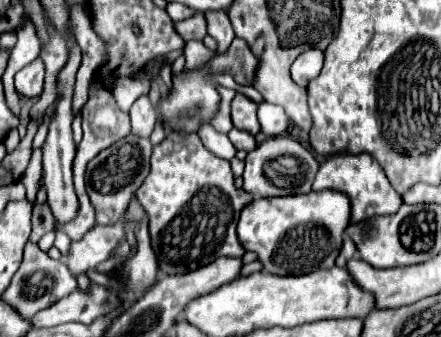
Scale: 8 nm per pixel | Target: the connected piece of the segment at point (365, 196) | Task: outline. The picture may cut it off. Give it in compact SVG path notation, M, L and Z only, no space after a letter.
M346 152L346 154L328 156L320 164L312 190L328 190L328 188L348 194L350 206L352 206L352 222L360 222L360 220L376 216L376 214L394 214L402 204L400 194L396 194L396 190L390 186L388 178L386 178L384 170L380 168L380 164L376 162L376 158L372 158L366 152L364 154Z

